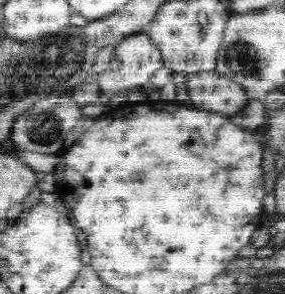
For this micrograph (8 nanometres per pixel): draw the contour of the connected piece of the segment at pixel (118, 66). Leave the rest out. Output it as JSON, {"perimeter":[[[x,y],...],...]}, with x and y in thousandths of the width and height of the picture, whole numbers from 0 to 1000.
{"perimeter":[[[502,109],[449,122],[393,163],[379,235],[344,259],[358,316],[375,316],[375,327],[488,303],[505,282],[523,282],[544,241],[568,228],[558,170],[533,156]]]}

